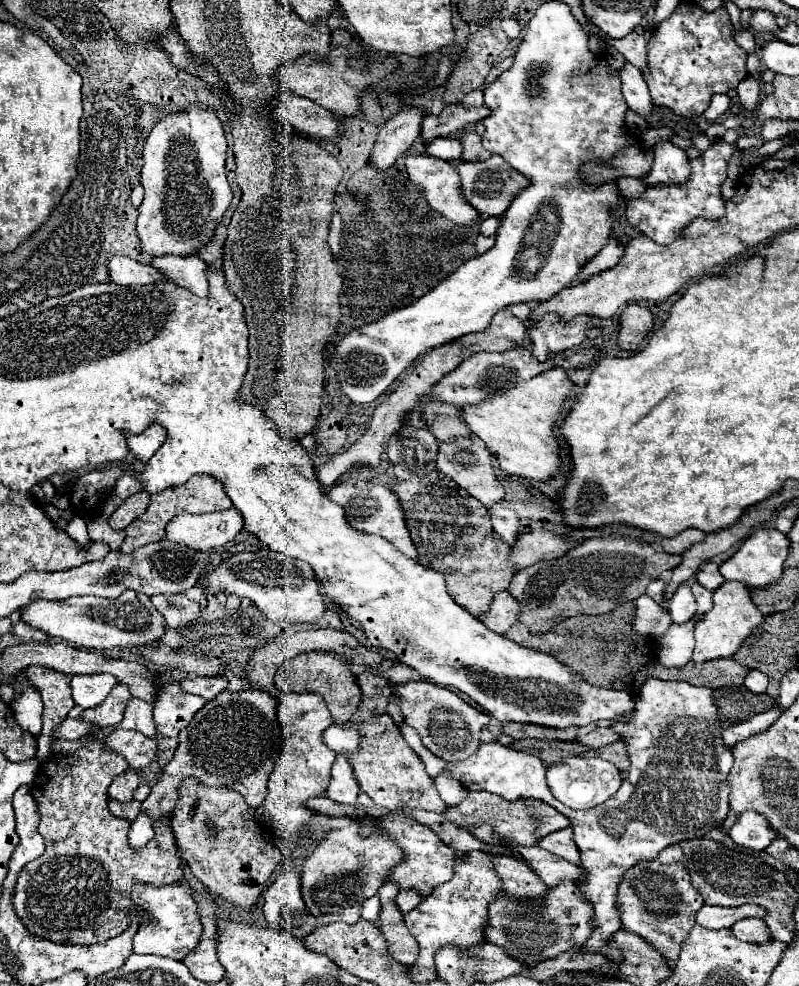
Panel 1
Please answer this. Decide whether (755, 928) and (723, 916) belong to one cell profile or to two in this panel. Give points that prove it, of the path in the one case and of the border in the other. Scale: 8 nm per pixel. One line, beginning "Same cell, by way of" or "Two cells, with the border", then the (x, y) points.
Two cells, with the border (732, 928), (734, 926), (734, 923), (737, 923), (739, 920), (742, 919), (756, 918), (764, 920)

